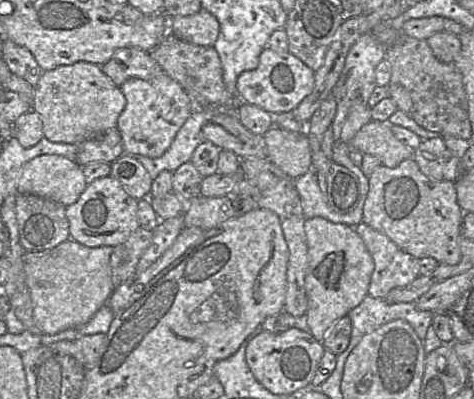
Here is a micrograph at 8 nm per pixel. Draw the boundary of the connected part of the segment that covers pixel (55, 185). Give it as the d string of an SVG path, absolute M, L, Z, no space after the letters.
M42 154L23 166L18 192L49 198L67 207L78 200L86 186L83 168L75 161Z

